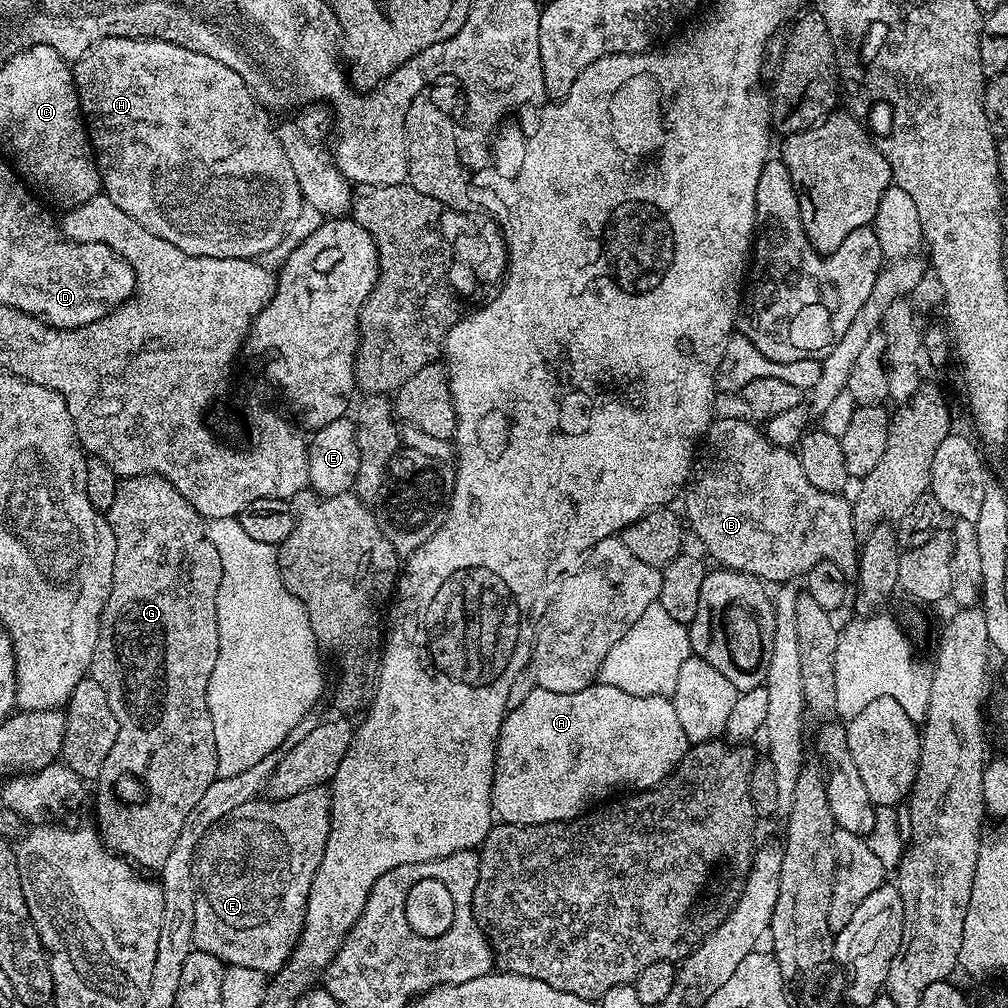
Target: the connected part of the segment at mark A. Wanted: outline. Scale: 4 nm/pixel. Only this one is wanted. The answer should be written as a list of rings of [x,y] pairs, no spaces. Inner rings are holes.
[[[599,682],[591,684],[586,690],[578,690],[574,694],[558,694],[537,687],[533,687],[531,691],[526,693],[520,701],[517,699],[507,709],[500,727],[500,737],[496,743],[496,773],[492,783],[492,811],[505,824],[545,824],[555,820],[574,820],[577,816],[583,816],[593,806],[599,805],[605,798],[611,797],[615,793],[612,792],[615,788],[628,788],[624,790],[656,788],[674,771],[678,762],[682,762],[682,758],[690,747],[690,742],[686,738],[686,730],[682,730],[682,725],[678,722],[678,710],[674,710],[669,697],[631,696],[626,694],[626,690],[618,690],[618,686]]]

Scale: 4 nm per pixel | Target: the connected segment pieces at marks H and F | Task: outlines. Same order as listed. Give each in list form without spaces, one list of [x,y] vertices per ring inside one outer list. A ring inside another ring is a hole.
[[[106,38],[84,53],[79,60],[75,61],[72,68],[72,80],[76,84],[80,112],[84,115],[84,126],[88,129],[88,141],[92,143],[92,151],[96,158],[96,168],[100,171],[103,195],[108,196],[110,202],[114,202],[114,206],[118,206],[118,210],[124,211],[125,214],[130,214],[130,218],[134,218],[134,222],[138,222],[138,226],[146,226],[146,230],[150,230],[150,234],[158,234],[158,238],[166,238],[166,242],[172,243],[173,246],[178,246],[178,250],[186,250],[186,254],[194,254],[202,258],[242,258],[243,260],[251,260],[260,258],[263,252],[268,252],[281,241],[285,241],[288,235],[288,228],[292,225],[294,218],[298,216],[302,207],[298,178],[294,178],[294,169],[290,167],[290,158],[286,158],[286,150],[282,150],[282,142],[276,137],[274,120],[272,124],[271,118],[268,117],[271,116],[269,109],[257,102],[254,94],[246,86],[246,82],[242,82],[242,78],[238,78],[238,74],[234,74],[234,70],[230,70],[230,66],[222,66],[222,62],[214,62],[214,58],[210,58],[206,54],[198,54],[198,50],[186,50],[186,46],[178,46],[174,42],[135,40],[134,38]]]
[[[327,787],[302,790],[302,794],[294,794],[294,798],[257,798],[230,809],[196,848],[195,951],[216,956],[228,966],[250,966],[250,970],[265,974],[278,971],[296,949],[310,886],[318,862],[322,862],[331,825],[332,794]]]

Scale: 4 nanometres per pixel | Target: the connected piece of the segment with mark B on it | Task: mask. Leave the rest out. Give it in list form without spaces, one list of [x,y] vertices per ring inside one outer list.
[[[744,418],[739,420],[713,419],[712,424],[702,437],[702,443],[699,445],[692,466],[692,474],[682,492],[685,512],[683,515],[686,517],[687,527],[690,529],[691,535],[693,532],[704,543],[705,550],[717,560],[715,563],[721,568],[733,568],[735,572],[749,572],[757,581],[769,580],[772,586],[795,581],[797,579],[795,576],[803,577],[806,569],[813,568],[815,564],[823,560],[834,562],[834,566],[838,566],[850,578],[856,576],[858,569],[858,536],[856,540],[856,535],[858,535],[858,529],[855,522],[852,521],[851,503],[847,499],[844,501],[844,498],[843,495],[835,492],[818,490],[818,486],[814,486],[810,482],[810,478],[806,478],[799,455],[791,447],[776,447],[755,423]]]

